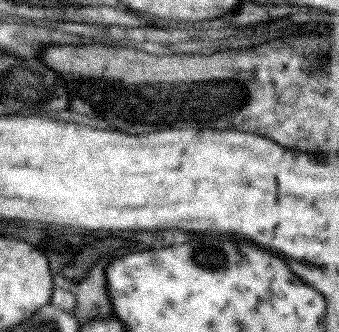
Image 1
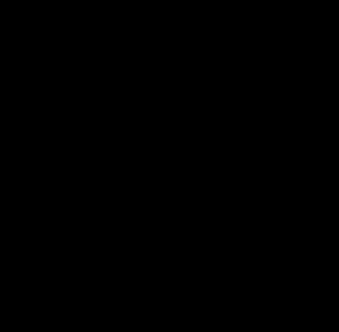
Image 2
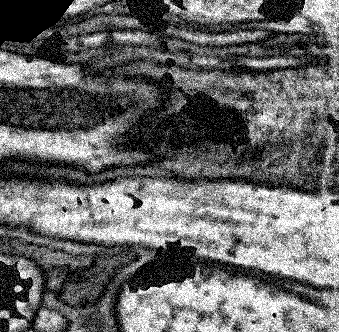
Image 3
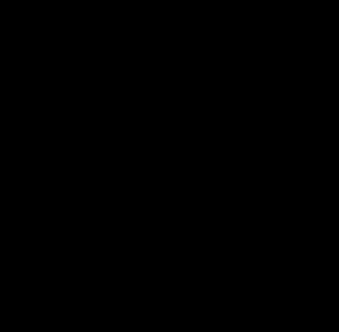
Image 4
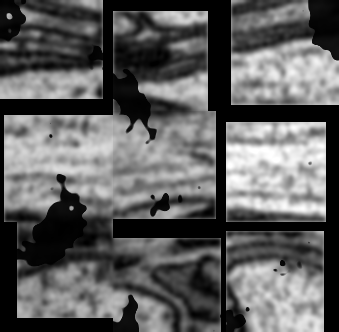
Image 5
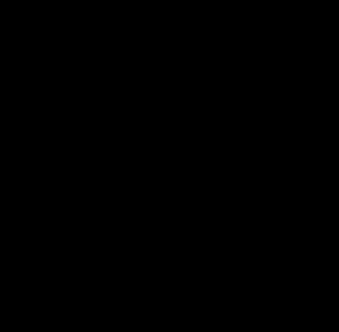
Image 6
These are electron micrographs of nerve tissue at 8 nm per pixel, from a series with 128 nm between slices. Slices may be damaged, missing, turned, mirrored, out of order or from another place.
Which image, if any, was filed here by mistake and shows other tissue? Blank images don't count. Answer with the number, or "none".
none

